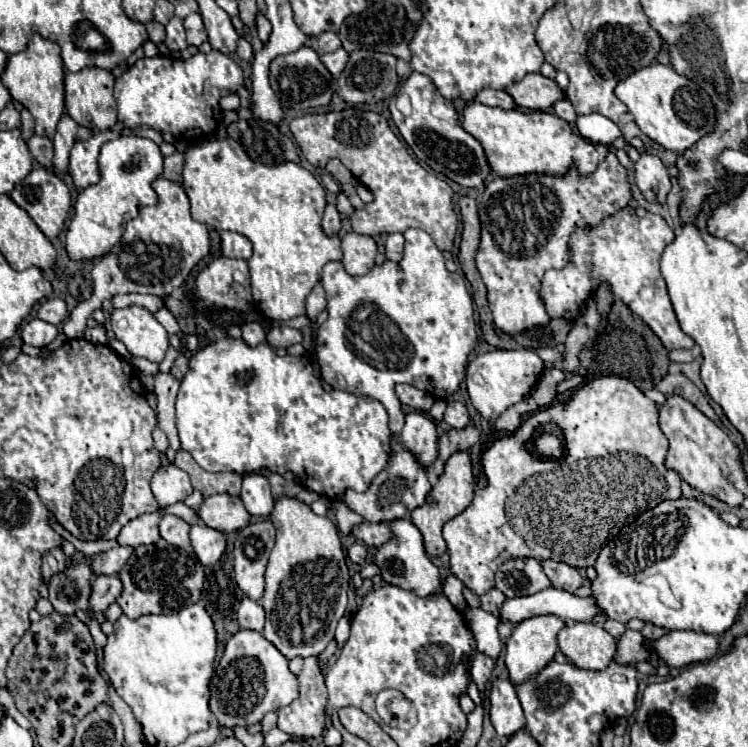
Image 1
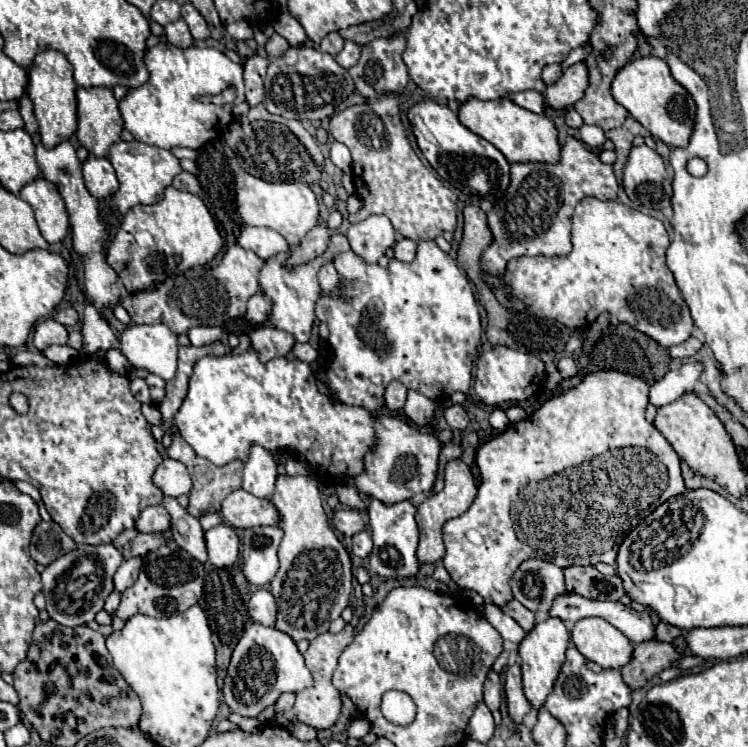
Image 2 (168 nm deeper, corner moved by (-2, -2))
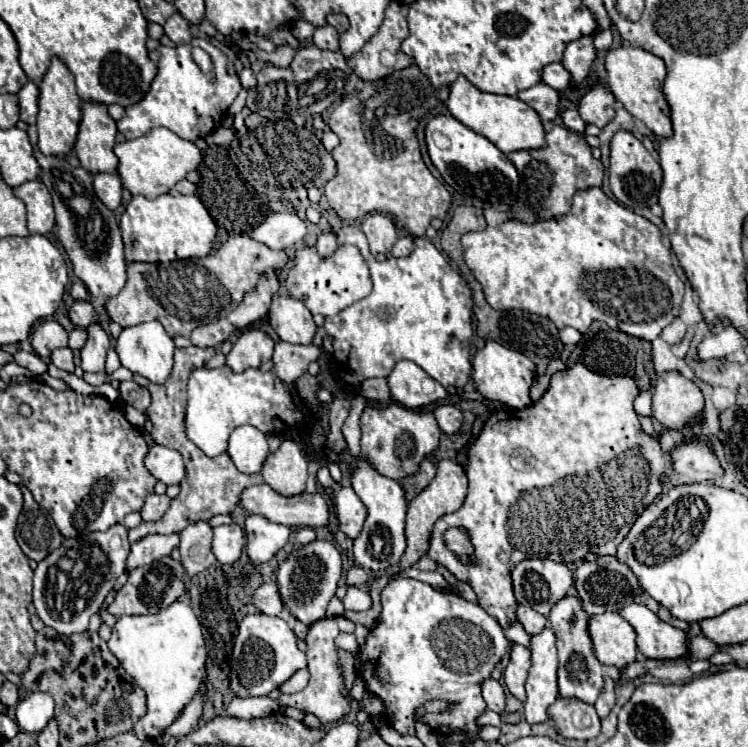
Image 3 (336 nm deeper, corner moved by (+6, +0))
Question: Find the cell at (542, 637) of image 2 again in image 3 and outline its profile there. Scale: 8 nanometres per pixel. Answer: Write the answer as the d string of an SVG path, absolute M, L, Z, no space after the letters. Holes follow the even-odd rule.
M546 626L540 634L530 638L530 654L532 666L526 680L526 720L528 724L546 722L546 708L558 698L556 686L556 634L550 626Z

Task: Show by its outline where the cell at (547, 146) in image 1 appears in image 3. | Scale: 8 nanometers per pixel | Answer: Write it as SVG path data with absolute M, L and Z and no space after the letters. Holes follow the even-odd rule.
M460 76L450 86L450 96L448 96L446 106L456 120L460 120L464 126L474 130L476 134L488 138L504 154L510 154L510 152L516 152L516 150L534 150L534 148L546 146L544 128L542 128L538 114L520 98L484 94L484 92L476 90L464 76Z

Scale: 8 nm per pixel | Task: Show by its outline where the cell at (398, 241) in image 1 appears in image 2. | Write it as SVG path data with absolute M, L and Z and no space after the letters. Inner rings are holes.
M398 238L396 246L394 246L394 258L402 260L402 262L412 262L416 256L416 242L408 240L408 238Z

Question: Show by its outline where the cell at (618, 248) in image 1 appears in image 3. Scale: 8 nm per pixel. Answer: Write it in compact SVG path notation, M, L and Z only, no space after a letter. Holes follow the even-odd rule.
M600 188L578 190L564 218L544 220L532 226L506 220L496 228L486 226L480 232L464 234L462 246L464 260L482 284L486 300L494 310L528 310L550 318L558 328L572 326L582 334L594 320L600 320L610 328L648 342L656 340L660 332L680 316L684 282L674 272L672 252L662 244L660 230L644 216L608 198Z

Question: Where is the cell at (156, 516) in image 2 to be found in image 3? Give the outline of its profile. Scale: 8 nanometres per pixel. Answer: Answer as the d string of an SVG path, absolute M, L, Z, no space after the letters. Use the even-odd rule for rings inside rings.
M150 494L146 500L144 500L144 506L140 510L142 514L142 520L150 522L150 520L158 520L162 518L162 514L168 510L170 506L170 498L164 494L164 496L158 496L158 494Z

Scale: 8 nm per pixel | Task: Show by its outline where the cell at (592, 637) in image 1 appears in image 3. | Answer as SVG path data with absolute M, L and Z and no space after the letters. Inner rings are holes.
M604 612L604 614L598 614L598 616L590 616L588 618L588 634L590 634L590 640L592 640L594 656L598 658L600 664L624 668L626 664L634 662L636 656L638 656L638 648L636 648L636 642L634 642L636 632L616 612Z

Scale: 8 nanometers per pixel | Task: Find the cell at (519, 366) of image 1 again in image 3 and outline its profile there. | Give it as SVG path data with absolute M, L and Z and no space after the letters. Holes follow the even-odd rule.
M486 342L482 350L476 352L472 360L472 380L476 390L494 402L502 402L508 408L526 408L532 404L530 400L530 386L536 374L536 366L530 358L526 358L520 352L508 350L500 346L498 342Z

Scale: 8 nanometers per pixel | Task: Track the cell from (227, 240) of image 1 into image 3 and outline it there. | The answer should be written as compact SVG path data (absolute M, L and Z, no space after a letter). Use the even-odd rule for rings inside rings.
M270 214L250 232L252 240L266 244L270 250L292 248L304 236L306 224L296 214Z

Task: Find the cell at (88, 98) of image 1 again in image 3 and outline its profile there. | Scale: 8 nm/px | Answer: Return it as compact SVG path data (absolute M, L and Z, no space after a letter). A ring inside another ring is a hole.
M84 100L82 102L82 120L80 120L80 128L78 128L78 138L76 138L76 156L80 158L80 166L84 170L88 170L90 174L96 172L116 172L116 154L112 152L112 146L116 142L116 122L114 118L108 114L108 108L100 102L92 102L92 100Z

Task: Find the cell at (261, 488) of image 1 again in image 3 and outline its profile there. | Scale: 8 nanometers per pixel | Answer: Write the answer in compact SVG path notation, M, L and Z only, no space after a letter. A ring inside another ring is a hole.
M240 426L230 436L228 454L242 474L260 474L268 458L266 434L254 426Z

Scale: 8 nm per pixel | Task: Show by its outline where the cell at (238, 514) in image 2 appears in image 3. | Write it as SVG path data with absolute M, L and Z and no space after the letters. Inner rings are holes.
M258 484L258 486L248 486L242 494L240 494L240 508L248 514L248 516L262 516L268 522L278 522L290 528L302 528L302 526L328 526L330 524L330 512L326 506L326 500L320 494L308 496L308 494L300 494L300 498L284 498L280 494L276 494L268 484Z

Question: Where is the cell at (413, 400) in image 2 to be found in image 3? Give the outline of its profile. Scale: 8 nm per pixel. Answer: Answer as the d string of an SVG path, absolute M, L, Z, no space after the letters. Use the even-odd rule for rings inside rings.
M398 362L388 376L388 386L392 398L408 410L420 410L438 398L446 398L448 392L442 384L430 378L420 366L414 362Z

